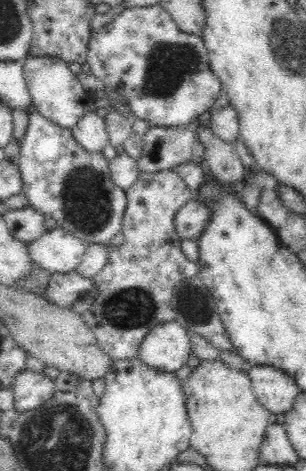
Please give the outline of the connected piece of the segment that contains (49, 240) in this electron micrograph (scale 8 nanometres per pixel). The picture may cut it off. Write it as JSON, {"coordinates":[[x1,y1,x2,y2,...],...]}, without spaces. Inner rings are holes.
{"coordinates":[[56,225,47,229,36,240,28,244,32,261,51,273,76,271,87,250,87,244,76,235]]}

